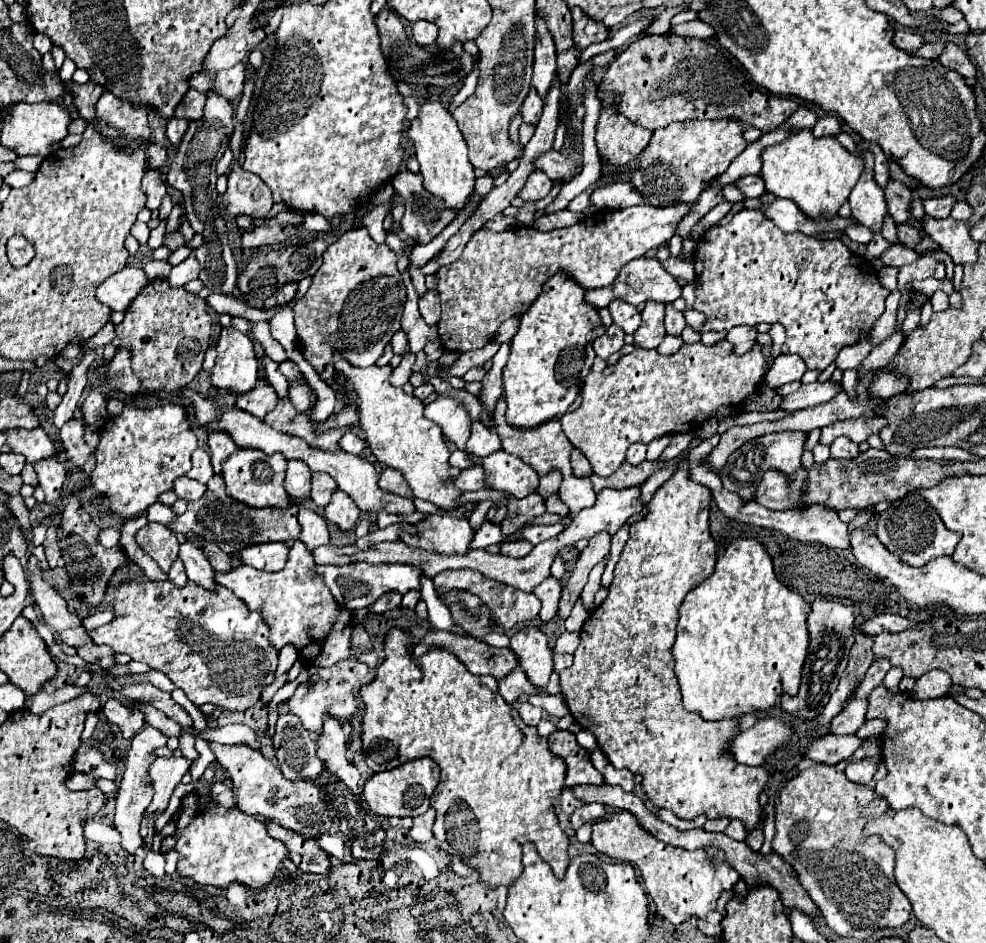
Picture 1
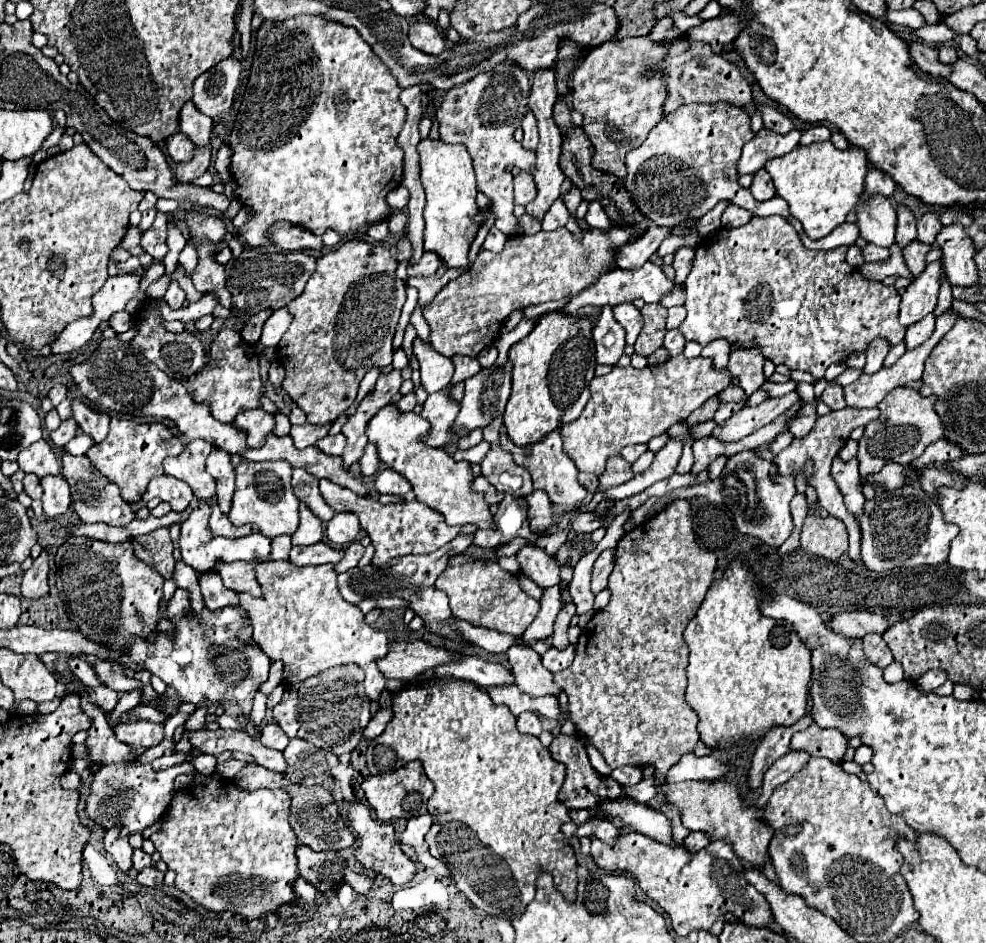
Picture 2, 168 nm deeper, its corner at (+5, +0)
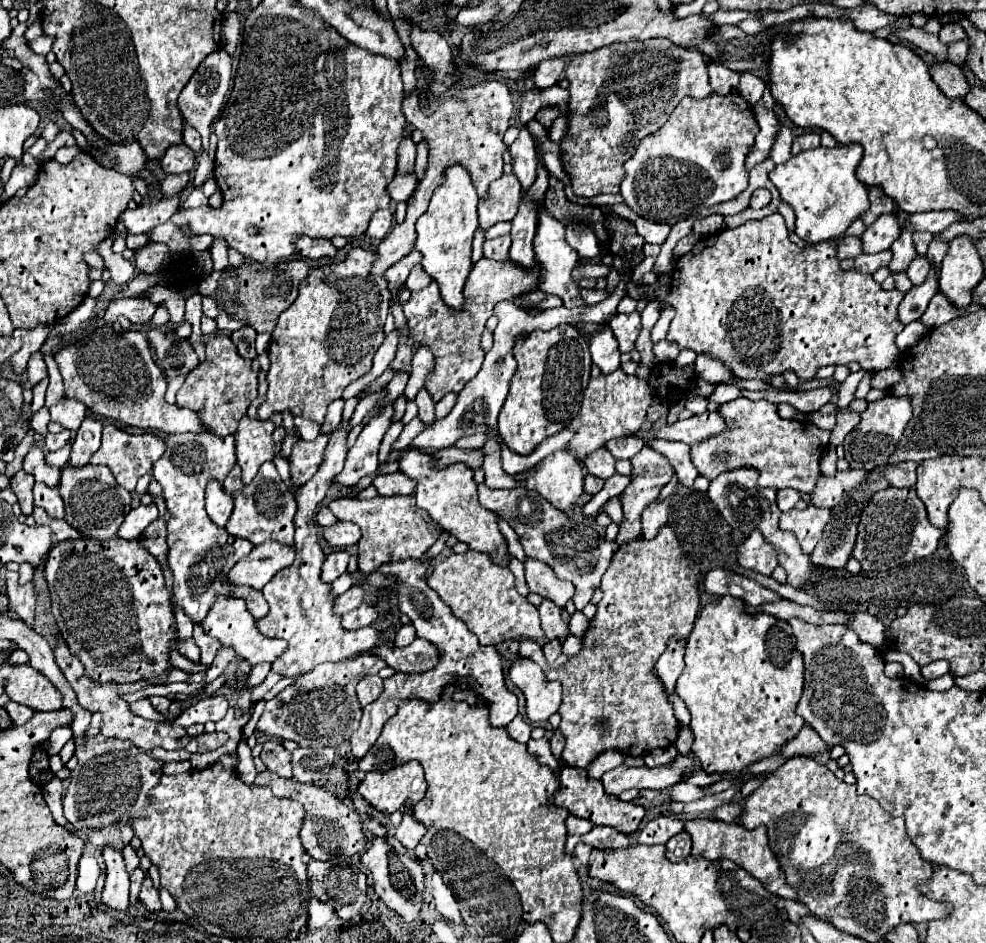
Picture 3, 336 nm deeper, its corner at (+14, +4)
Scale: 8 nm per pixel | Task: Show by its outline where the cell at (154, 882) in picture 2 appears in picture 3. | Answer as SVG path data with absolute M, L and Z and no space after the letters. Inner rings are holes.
M145 877L145 881L143 881L143 889L141 889L141 903L147 907L147 911L151 911L151 913L155 913L155 911L161 911L163 909L163 905L161 905L161 899L159 899L159 893L157 893L157 889L153 887L153 883L151 883L151 879L149 877Z

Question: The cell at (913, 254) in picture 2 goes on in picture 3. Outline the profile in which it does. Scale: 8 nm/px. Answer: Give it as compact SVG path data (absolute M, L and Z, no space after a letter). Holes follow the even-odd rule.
M915 257L911 267L909 267L907 277L913 281L913 285L921 285L927 279L929 269L931 269L931 265L929 265L929 261L925 257Z

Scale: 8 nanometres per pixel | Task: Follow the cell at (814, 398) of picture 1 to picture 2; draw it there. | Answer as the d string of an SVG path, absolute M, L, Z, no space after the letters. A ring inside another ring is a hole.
M796 391L786 393L784 397L776 397L776 399L766 399L764 403L756 405L756 407L742 407L738 413L734 413L724 427L716 427L714 429L714 437L720 441L740 441L742 437L758 431L760 427L768 425L772 419L776 419L778 415L786 413L792 405L800 403L800 395Z

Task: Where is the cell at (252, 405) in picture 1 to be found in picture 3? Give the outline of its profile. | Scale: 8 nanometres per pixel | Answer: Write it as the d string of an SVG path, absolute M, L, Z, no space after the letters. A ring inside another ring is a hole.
M241 419L241 425L237 427L235 439L237 439L237 463L243 469L243 483L249 485L253 477L257 475L259 467L265 461L271 461L275 455L275 443L273 443L273 431L275 425L269 421L259 419Z

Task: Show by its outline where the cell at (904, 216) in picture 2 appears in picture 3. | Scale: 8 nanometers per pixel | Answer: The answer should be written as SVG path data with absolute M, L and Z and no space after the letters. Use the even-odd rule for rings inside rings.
M905 229L905 231L901 233L901 237L897 239L897 243L893 243L891 253L893 253L893 259L891 259L891 263L889 263L891 273L907 271L907 269L909 269L909 263L917 257L909 229Z

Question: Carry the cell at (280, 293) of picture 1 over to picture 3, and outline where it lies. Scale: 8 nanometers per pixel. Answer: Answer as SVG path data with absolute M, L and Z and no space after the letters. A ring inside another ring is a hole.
M245 327L241 331L231 333L231 341L235 343L241 357L245 357L245 359L255 359L257 357L257 353L255 353L255 335L257 333L251 327Z

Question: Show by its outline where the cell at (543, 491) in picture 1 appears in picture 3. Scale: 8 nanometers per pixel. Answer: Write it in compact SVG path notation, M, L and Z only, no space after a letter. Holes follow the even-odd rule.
M479 485L479 501L485 509L499 513L499 517L515 529L527 557L547 563L559 579L573 581L577 593L573 603L579 611L583 611L583 607L591 601L593 591L599 587L601 577L609 569L619 545L615 541L607 541L597 527L573 521L569 515L555 509L547 499L535 495L527 487L489 489L487 485Z

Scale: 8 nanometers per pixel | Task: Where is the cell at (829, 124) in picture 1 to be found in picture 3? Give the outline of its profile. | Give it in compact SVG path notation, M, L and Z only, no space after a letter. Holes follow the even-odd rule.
M803 133L803 135L799 135L799 137L793 139L793 149L791 149L791 153L797 155L797 153L801 153L801 151L815 149L815 147L819 147L819 135L817 135L817 133Z

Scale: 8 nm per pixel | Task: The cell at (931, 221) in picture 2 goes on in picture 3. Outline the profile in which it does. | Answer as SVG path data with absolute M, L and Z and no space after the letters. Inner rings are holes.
M913 233L913 243L915 243L915 249L917 249L917 255L925 255L931 241L933 241L931 233Z

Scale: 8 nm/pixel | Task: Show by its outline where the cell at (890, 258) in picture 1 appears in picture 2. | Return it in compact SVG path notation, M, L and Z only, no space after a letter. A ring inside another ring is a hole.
M866 245L862 249L862 255L866 261L876 261L876 263L882 263L890 257L890 251L886 247L878 247L878 245Z

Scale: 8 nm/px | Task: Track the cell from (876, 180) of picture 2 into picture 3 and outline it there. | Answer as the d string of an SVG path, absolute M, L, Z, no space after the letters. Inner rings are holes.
M871 187L869 189L869 201L871 201L871 207L869 207L869 211L861 217L861 221L869 227L879 215L891 215L891 213L895 213L895 203L893 203L893 199L891 197L887 197L887 195L883 195L883 191L881 189L875 189L875 187Z

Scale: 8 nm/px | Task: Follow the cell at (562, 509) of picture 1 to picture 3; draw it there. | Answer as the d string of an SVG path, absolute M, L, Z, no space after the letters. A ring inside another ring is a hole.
M601 447L593 453L589 453L585 459L583 459L583 465L585 469L595 475L595 477L601 477L601 479L609 479L613 473L615 473L615 459L613 455Z

